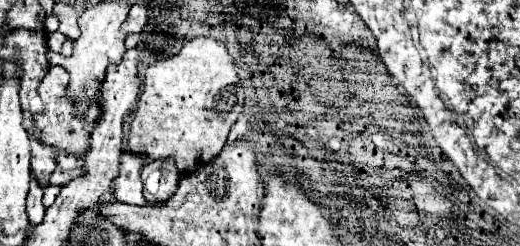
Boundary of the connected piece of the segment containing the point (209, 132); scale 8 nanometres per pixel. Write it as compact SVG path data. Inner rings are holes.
M195 36L179 54L159 60L145 70L145 86L127 144L129 148L143 146L145 154L137 154L137 158L145 158L147 164L175 156L177 170L193 174L193 170L199 170L199 166L205 166L221 152L243 104L245 90L225 42L211 36Z

